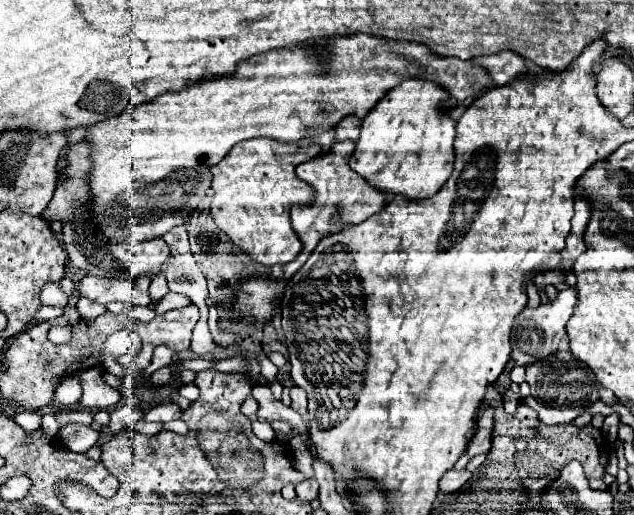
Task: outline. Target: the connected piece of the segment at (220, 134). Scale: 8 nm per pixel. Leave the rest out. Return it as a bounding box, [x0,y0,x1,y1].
[86,33,494,242]

